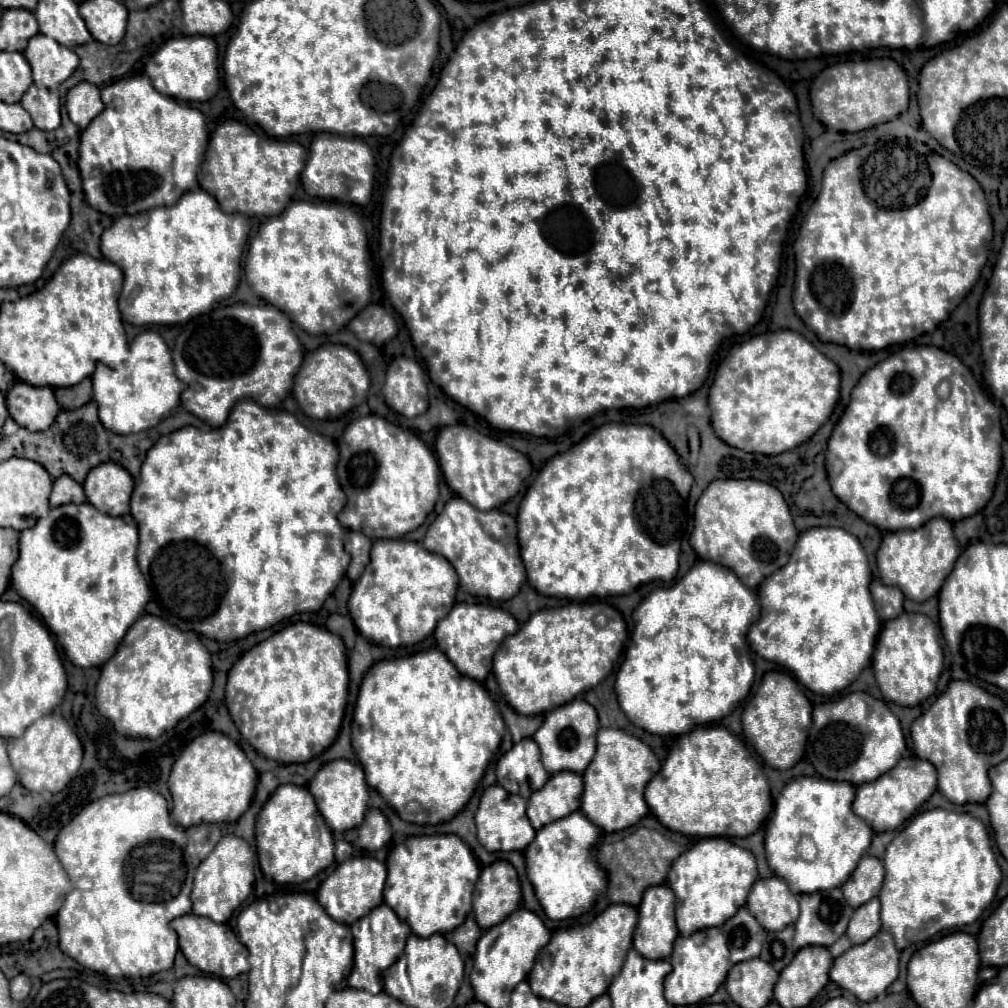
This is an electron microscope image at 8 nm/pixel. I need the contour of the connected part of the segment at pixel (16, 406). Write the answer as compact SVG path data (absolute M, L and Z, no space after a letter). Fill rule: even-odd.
M15 382L5 402L11 418L31 432L47 430L59 412L53 388L49 386L37 388L27 382Z

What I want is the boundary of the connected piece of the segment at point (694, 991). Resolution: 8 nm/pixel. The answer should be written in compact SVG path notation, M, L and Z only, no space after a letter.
M709 928L709 930L699 930L689 938L679 936L675 940L675 948L673 954L669 956L669 962L673 964L673 970L665 978L667 1002L673 1006L697 1004L715 994L715 990L725 982L725 976L731 968L725 934L721 932L721 928Z

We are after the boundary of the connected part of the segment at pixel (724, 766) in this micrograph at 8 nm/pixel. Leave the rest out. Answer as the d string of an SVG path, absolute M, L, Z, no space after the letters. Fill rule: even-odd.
M695 726L689 734L681 734L677 744L669 750L661 770L649 780L645 788L645 800L649 810L659 818L659 822L673 832L685 836L723 836L723 838L743 838L753 834L766 824L773 810L773 800L769 792L769 782L751 756L747 746L739 736L735 736L725 726Z

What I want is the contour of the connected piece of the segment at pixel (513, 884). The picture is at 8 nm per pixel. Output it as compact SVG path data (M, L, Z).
M497 860L481 870L473 896L477 924L487 930L521 906L521 886L511 862Z

